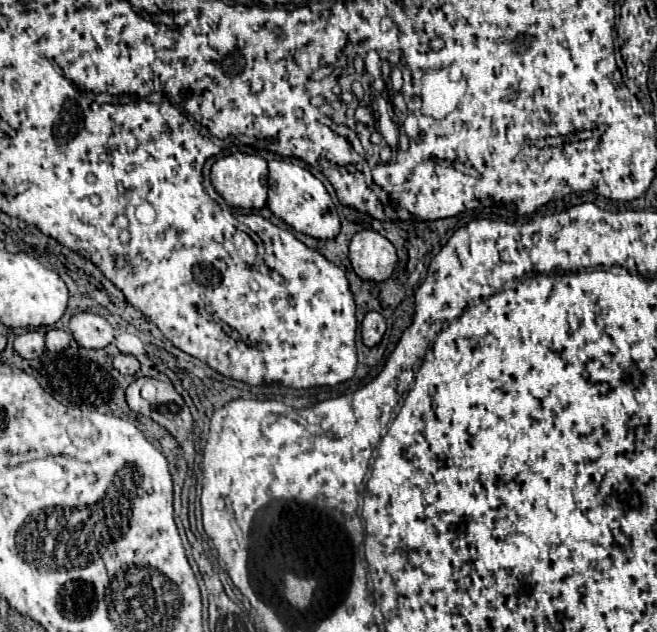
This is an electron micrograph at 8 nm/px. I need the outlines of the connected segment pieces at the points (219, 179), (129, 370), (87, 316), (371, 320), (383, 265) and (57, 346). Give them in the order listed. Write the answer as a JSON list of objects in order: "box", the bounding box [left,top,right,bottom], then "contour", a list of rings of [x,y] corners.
[{"box":[210,152,268,210],"contour":[[[242,152],[224,156],[214,162],[210,178],[212,178],[212,186],[226,200],[228,206],[236,206],[236,208],[244,208],[244,210],[264,208],[266,192],[268,192],[268,166],[266,166],[264,158],[242,154]]]},{"box":[114,354,140,374],"contour":[[[118,354],[114,358],[114,368],[122,374],[136,374],[140,370],[140,362],[130,354]]]},{"box":[68,312,114,348],"contour":[[[78,312],[68,324],[74,340],[82,348],[104,348],[114,340],[114,330],[106,318],[94,312]]]},{"box":[360,312,386,346],"contour":[[[368,312],[362,320],[362,326],[360,326],[360,332],[362,332],[362,342],[366,346],[376,346],[384,332],[386,332],[386,320],[380,312]]]},{"box":[350,230,398,282],"contour":[[[362,230],[350,242],[350,262],[362,280],[382,282],[392,276],[398,256],[390,240],[374,230]]]},{"box":[46,328,72,352],"contour":[[[50,328],[46,332],[46,348],[50,352],[60,352],[70,344],[72,336],[66,330],[58,330],[58,328]]]}]

